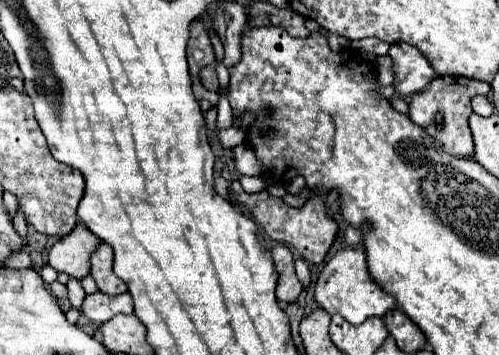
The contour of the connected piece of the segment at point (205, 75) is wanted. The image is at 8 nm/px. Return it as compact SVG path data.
M210 64L206 68L200 70L200 80L204 84L206 90L212 90L216 92L218 90L218 76L216 76L216 64Z

